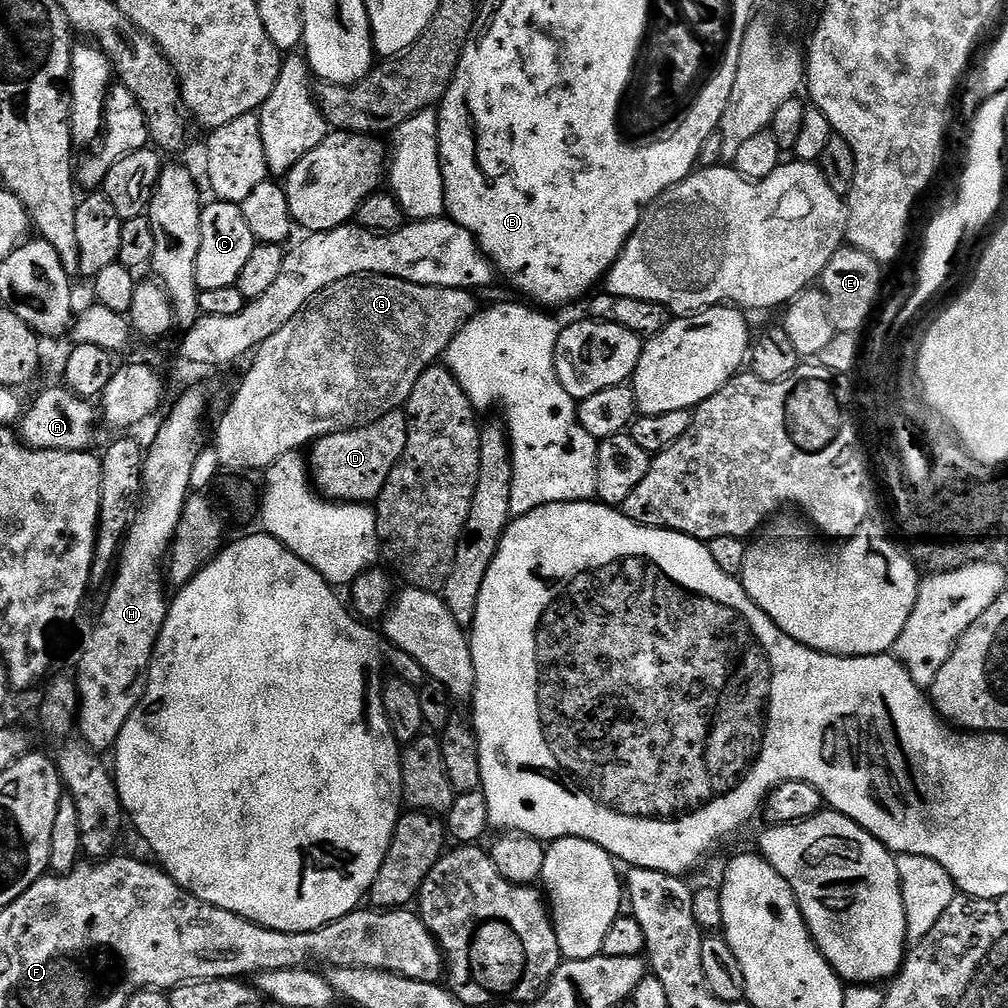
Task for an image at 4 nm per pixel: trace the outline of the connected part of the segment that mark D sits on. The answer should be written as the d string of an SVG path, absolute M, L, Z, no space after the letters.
M403 411L386 414L365 428L331 432L315 441L307 453L311 479L320 495L333 502L371 505L382 494L386 478L390 478L394 466L402 458L407 437L408 417Z

